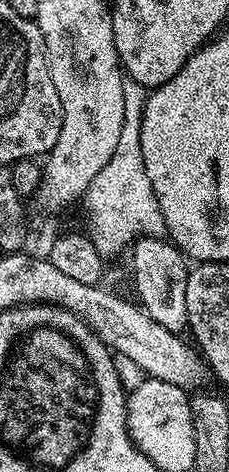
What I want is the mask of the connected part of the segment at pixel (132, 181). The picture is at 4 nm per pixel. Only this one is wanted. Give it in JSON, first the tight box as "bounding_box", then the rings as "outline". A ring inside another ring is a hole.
{"bounding_box":[84,77,166,260],"outline":[[[123,77],[122,87],[124,124],[120,124],[120,141],[116,143],[112,156],[108,156],[108,164],[104,164],[100,172],[96,172],[84,195],[86,222],[90,225],[88,235],[92,244],[96,244],[96,252],[100,252],[103,260],[116,257],[121,250],[129,251],[143,235],[166,234],[164,216],[152,192],[152,180],[148,180],[148,172],[144,168],[144,152],[140,152],[142,108],[146,105],[148,90],[127,77]]]}

